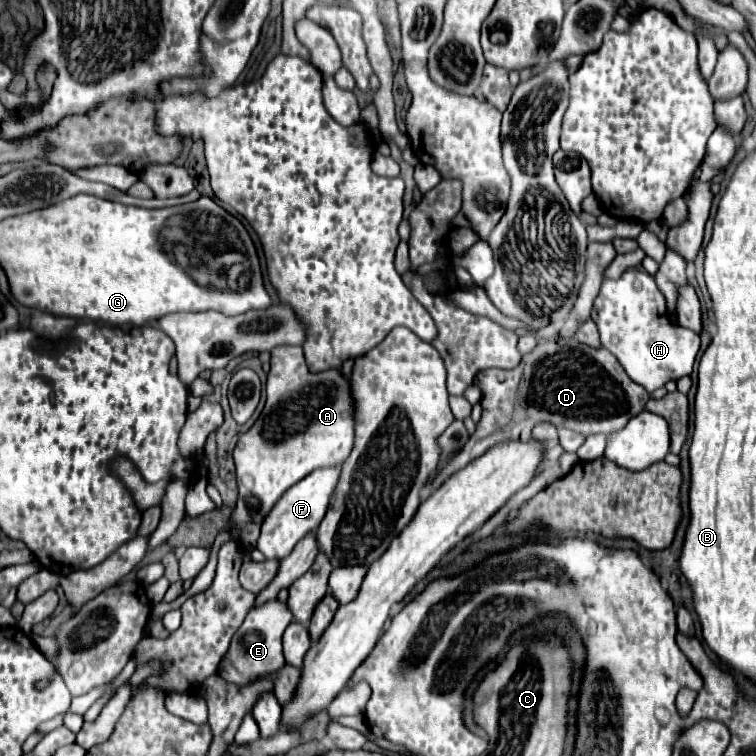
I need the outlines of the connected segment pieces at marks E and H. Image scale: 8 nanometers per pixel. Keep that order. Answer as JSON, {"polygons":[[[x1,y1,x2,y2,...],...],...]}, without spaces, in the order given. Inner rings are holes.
{"polygons":[[[265,602,263,606,253,608,239,630,235,632,229,650,225,652,221,664,219,664,219,676,225,682,235,682,237,686,249,686,261,678,267,678,271,674,277,674,285,666,283,650,281,650,281,636,285,628,291,624,291,612,287,610,287,604]],[[625,270,615,280,605,278,593,304,593,322,599,328,601,346,607,348,619,360,627,376,649,394,665,386,667,380,679,380,691,374,699,352,699,334,669,322,665,296,653,274]]]}

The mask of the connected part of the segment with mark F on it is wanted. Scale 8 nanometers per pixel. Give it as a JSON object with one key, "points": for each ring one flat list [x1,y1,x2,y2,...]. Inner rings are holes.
{"points":[[341,464,313,470,301,482,291,486,291,490,287,490,287,494,273,506,271,514,261,524,261,536,257,540,257,548,265,554,265,558,285,558,301,538,305,538,309,532,315,532,329,508,331,496,339,482,339,472]]}

